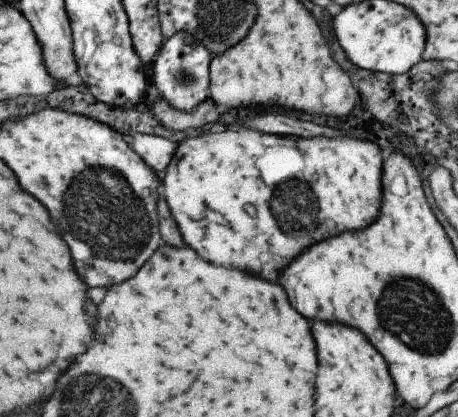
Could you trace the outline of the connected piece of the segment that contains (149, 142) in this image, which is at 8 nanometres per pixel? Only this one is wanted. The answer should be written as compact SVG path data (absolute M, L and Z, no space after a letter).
M145 132L130 134L125 138L130 148L159 175L174 156L178 146L174 141L156 135L147 135Z

